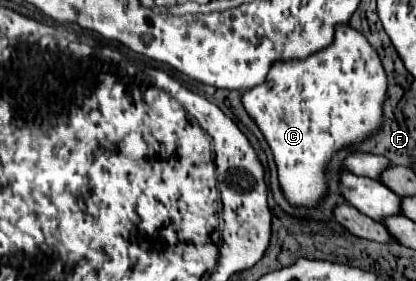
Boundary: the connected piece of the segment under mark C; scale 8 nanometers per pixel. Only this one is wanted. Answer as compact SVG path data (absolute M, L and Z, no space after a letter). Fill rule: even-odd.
M343 25L335 33L335 41L327 49L321 49L319 53L313 53L303 61L275 63L267 75L267 81L249 89L243 95L243 105L247 113L255 119L273 151L281 189L293 205L311 207L319 203L319 199L327 193L325 167L329 157L345 145L363 141L379 127L385 91L387 77L377 57L377 51L359 31Z

